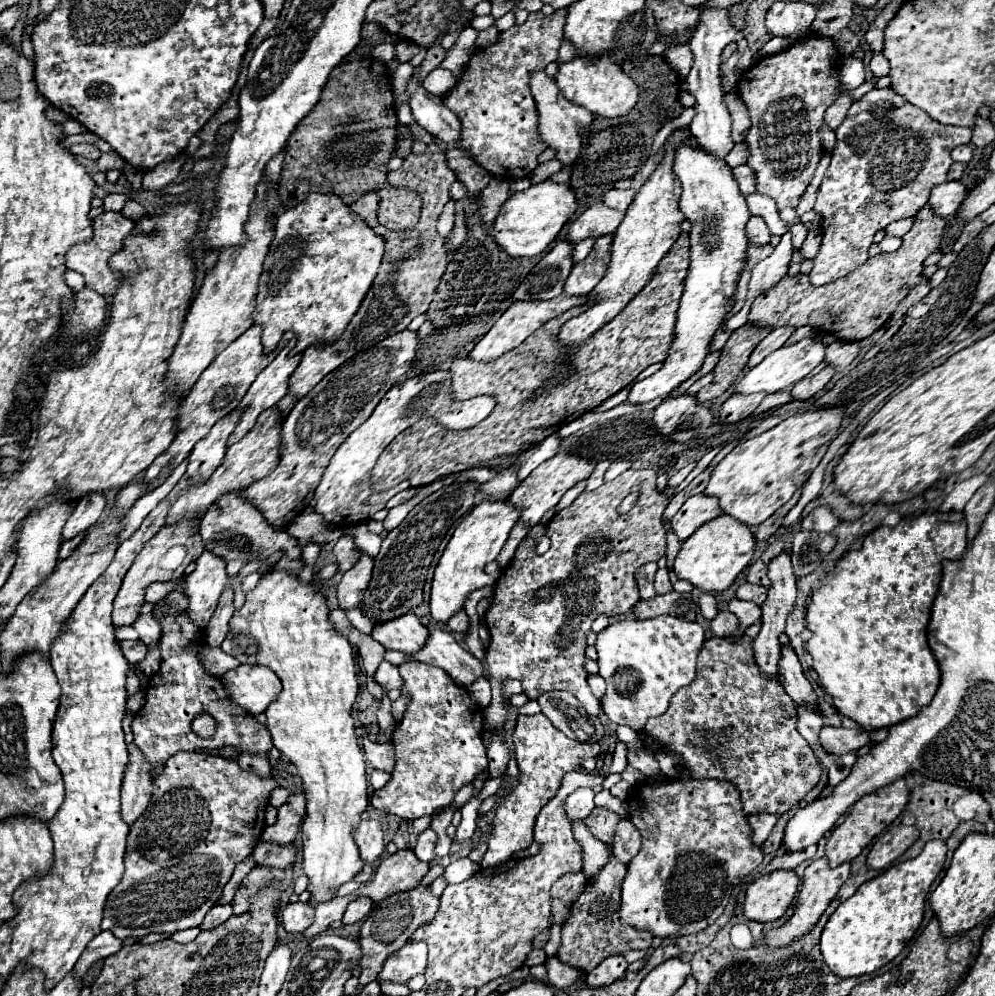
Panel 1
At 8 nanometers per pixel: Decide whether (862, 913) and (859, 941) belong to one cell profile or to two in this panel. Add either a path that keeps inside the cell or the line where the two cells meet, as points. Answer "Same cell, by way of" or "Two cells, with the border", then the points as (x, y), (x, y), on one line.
Same cell, by way of (868, 918)

